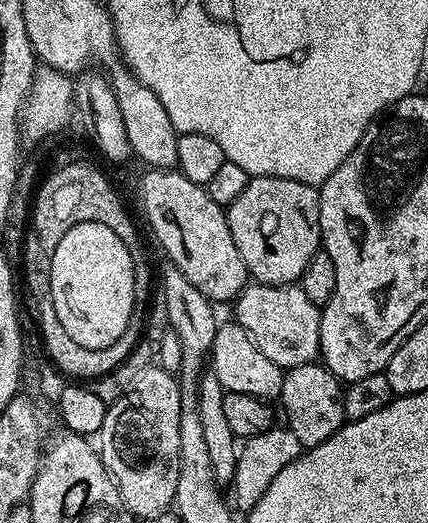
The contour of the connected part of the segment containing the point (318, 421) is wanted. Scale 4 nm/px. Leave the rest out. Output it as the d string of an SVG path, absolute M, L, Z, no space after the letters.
M321 363L292 367L283 372L280 402L282 401L282 409L286 412L285 424L292 431L292 435L300 439L303 450L324 443L324 439L336 435L339 427L346 424L343 392L343 382Z

